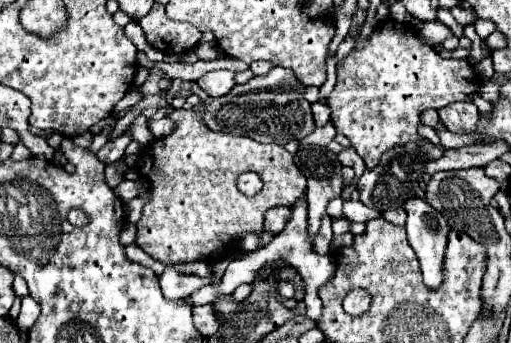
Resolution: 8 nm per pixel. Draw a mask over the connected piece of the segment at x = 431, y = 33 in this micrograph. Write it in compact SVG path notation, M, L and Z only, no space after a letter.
M433 20L433 22L423 22L421 36L425 36L427 40L431 40L435 46L441 46L443 40L447 40L447 38L453 36L453 32L443 22Z

